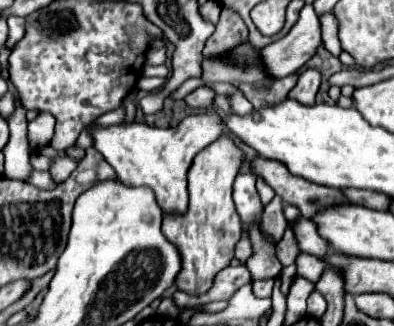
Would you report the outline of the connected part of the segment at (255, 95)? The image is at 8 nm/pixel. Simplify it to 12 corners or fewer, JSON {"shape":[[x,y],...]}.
{"shape":[[250,42],[204,58],[174,94],[230,82],[254,108],[282,102],[298,74],[272,78]]}

